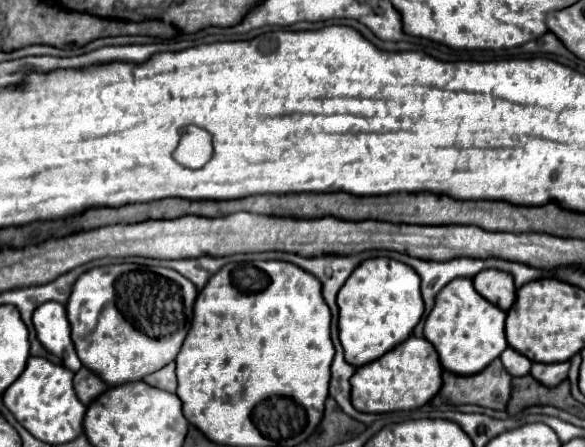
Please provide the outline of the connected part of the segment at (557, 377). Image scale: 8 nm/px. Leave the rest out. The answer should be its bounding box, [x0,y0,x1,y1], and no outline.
[531,361,569,387]

